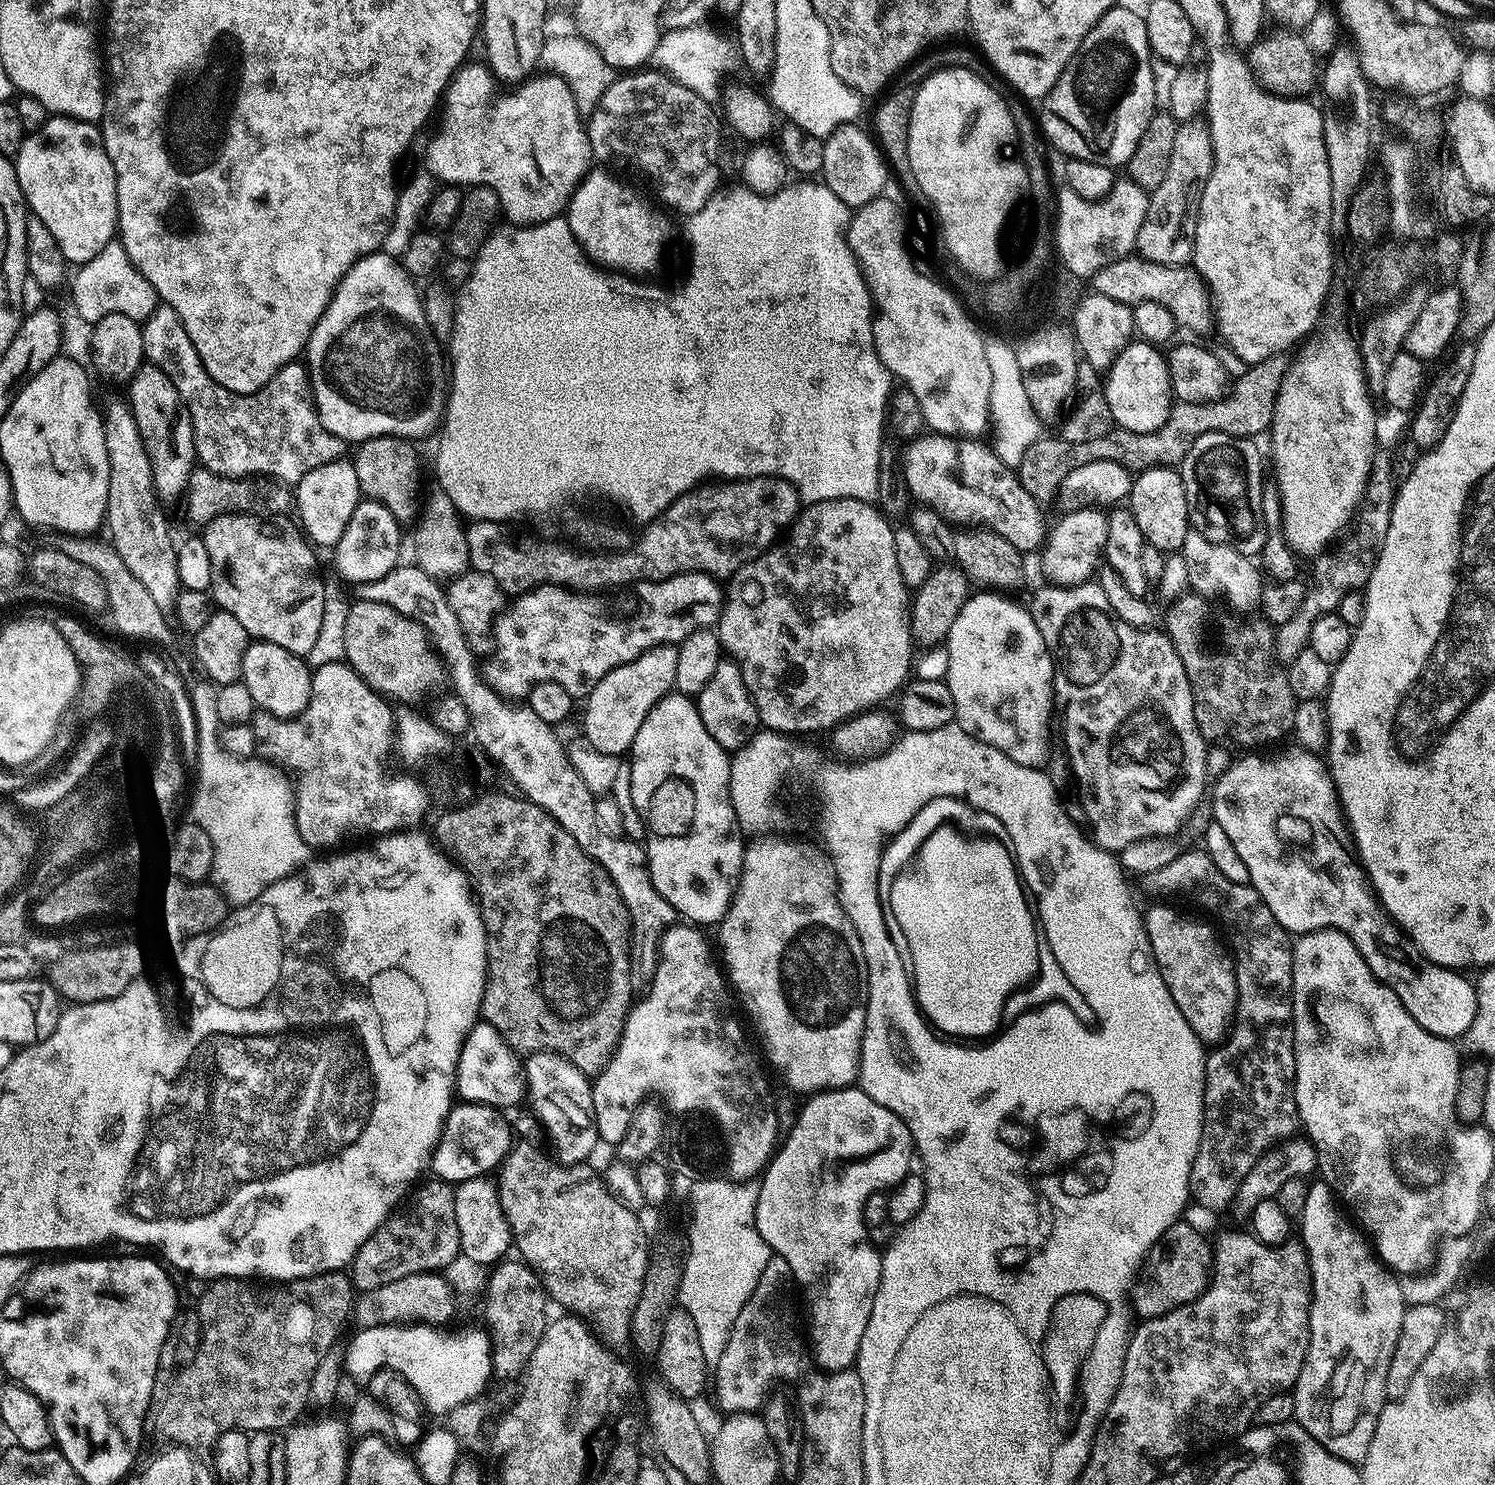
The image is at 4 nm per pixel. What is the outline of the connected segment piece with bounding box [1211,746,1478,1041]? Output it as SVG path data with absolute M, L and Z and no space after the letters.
M1301 746L1293 747L1285 752L1276 752L1273 756L1233 759L1226 771L1215 777L1211 819L1226 830L1226 838L1234 842L1234 850L1238 850L1242 862L1246 862L1248 883L1258 890L1262 902L1270 906L1270 914L1278 918L1288 933L1303 934L1336 928L1346 934L1346 938L1354 942L1358 954L1362 954L1366 966L1370 966L1376 977L1394 990L1394 994L1398 994L1402 1006L1406 1006L1410 1018L1414 1018L1422 1030L1430 1030L1430 1034L1440 1036L1443 1040L1455 1041L1464 1035L1474 1020L1478 1008L1476 984L1468 981L1463 971L1443 968L1440 964L1430 962L1401 932L1400 925L1389 916L1376 897L1363 867L1354 855L1354 841L1327 763L1315 751Z

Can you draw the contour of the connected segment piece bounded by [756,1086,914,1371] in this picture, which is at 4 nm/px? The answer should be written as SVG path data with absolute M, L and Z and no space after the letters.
M849 1086L846 1088L834 1088L827 1092L818 1092L807 1097L808 1100L804 1104L804 1109L800 1112L800 1117L796 1120L796 1125L793 1126L792 1129L788 1132L788 1137L783 1140L779 1145L778 1151L768 1160L766 1167L763 1169L762 1177L764 1176L764 1180L761 1179L759 1181L760 1185L760 1193L758 1194L758 1202L756 1203L756 1229L760 1231L762 1234L762 1238L772 1247L773 1253L777 1256L781 1256L782 1258L786 1258L786 1266L790 1266L790 1270L792 1271L792 1277L796 1279L796 1287L802 1293L804 1291L804 1300L802 1296L802 1304L808 1307L808 1328L806 1324L806 1336L810 1341L810 1352L816 1355L816 1364L815 1367L820 1370L825 1371L840 1371L843 1368L852 1368L856 1363L856 1355L858 1354L858 1350L860 1349L860 1343L862 1342L862 1334L866 1331L866 1322L870 1322L870 1310L874 1310L874 1294L878 1290L878 1282L880 1281L880 1275L882 1274L882 1256L878 1251L876 1252L876 1248L874 1245L868 1241L868 1236L870 1236L870 1230L864 1225L864 1219L862 1218L862 1210L864 1209L864 1203L866 1202L866 1198L870 1198L870 1194L874 1194L875 1192L882 1192L885 1190L891 1190L896 1187L897 1184L900 1183L901 1180L904 1179L905 1176L909 1175L910 1169L908 1168L911 1164L914 1164L914 1145L912 1142L912 1135L910 1134L910 1130L904 1123L902 1122L902 1118L898 1118L898 1114L894 1114L887 1108L886 1106L878 1106L878 1102L874 1102L874 1098L870 1098L870 1094L866 1094L862 1091L858 1086Z

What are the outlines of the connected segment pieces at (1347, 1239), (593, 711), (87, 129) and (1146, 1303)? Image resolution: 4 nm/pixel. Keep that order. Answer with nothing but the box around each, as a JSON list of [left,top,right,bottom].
[[1294,1182,1406,1466],[582,644,678,757],[14,115,117,265],[1130,1222,1212,1320]]

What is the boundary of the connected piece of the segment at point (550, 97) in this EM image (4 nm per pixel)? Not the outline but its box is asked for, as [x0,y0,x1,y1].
[424,63,594,226]

